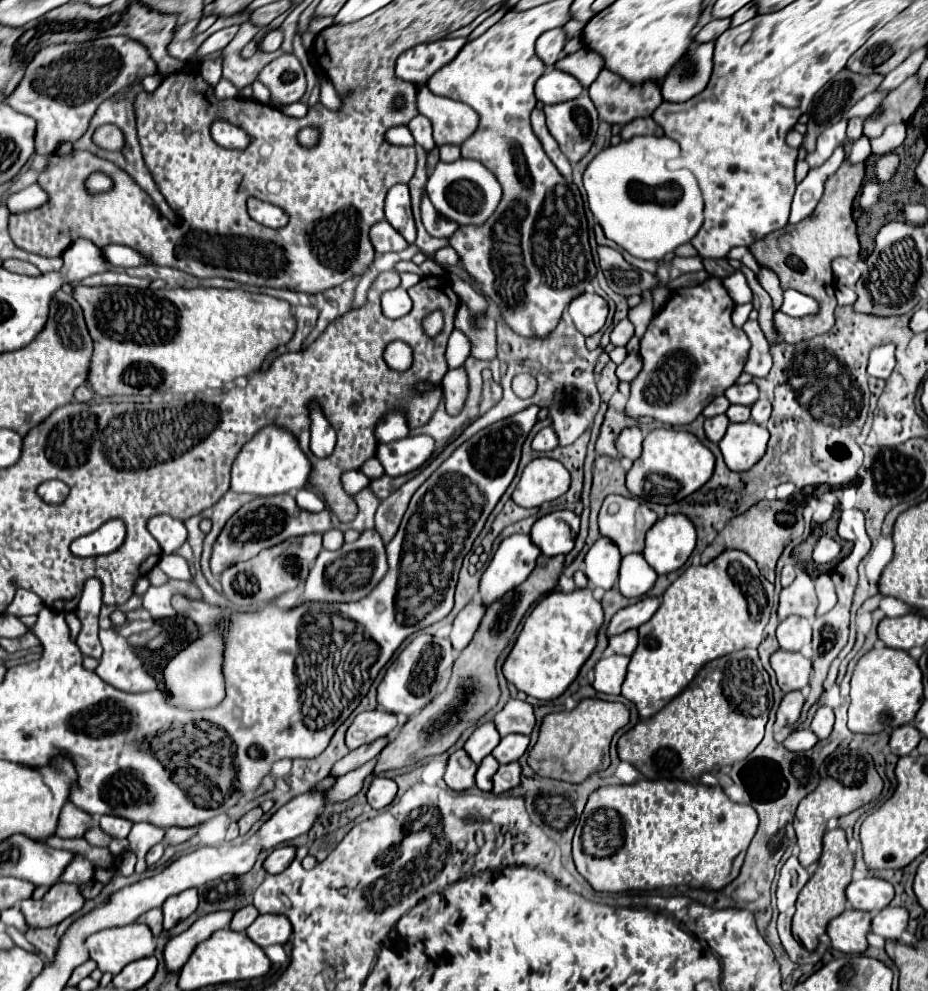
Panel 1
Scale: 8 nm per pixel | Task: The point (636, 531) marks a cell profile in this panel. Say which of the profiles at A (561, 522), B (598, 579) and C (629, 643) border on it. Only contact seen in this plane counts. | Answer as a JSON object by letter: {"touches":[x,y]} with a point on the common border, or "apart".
{"A":"apart","B":{"touches":[613,543]},"C":"apart"}

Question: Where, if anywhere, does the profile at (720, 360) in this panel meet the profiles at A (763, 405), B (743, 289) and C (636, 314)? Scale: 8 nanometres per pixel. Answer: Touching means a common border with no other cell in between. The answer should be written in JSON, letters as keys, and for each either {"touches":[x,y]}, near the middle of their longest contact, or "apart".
{"A":"apart","B":{"touches":[728,293]},"C":{"touches":[647,326]}}

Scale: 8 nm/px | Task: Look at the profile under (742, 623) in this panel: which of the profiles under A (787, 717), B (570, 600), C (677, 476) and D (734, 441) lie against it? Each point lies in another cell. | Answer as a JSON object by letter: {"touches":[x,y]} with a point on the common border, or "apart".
{"A":"apart","B":"apart","C":"apart","D":"apart"}

